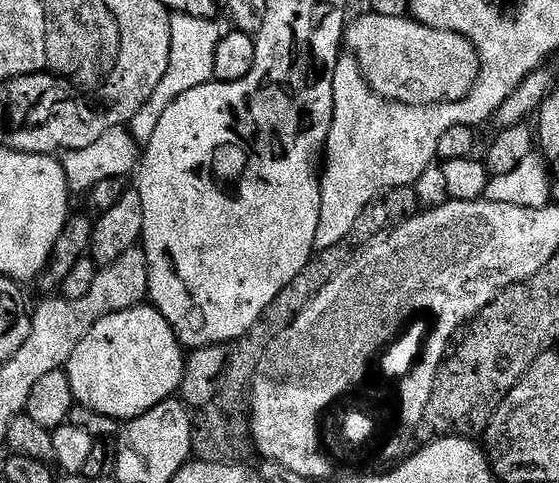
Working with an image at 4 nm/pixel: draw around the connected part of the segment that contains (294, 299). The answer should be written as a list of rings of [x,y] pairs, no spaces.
[[[415,186],[393,188],[383,196],[383,204],[375,206],[370,203],[364,208],[351,229],[349,244],[344,242],[333,248],[318,251],[308,260],[305,268],[301,268],[301,272],[297,272],[297,276],[293,276],[293,280],[289,280],[289,284],[280,292],[277,300],[273,300],[273,304],[269,304],[269,308],[265,308],[265,312],[257,320],[257,324],[253,324],[253,328],[249,328],[247,336],[234,343],[231,363],[227,365],[227,374],[220,382],[218,392],[215,393],[209,404],[198,407],[193,418],[191,449],[198,461],[239,464],[253,454],[251,386],[255,383],[255,373],[261,360],[265,360],[265,352],[269,352],[273,340],[277,340],[277,336],[281,336],[281,332],[285,332],[285,328],[289,328],[289,324],[293,324],[293,320],[297,320],[297,316],[301,316],[303,309],[316,298],[321,292],[321,288],[325,288],[325,284],[329,284],[329,280],[333,280],[344,270],[353,257],[353,251],[362,251],[394,230],[393,220],[395,218],[397,218],[397,226],[399,226],[420,213],[421,205],[419,206],[419,198],[415,192],[417,192]]]

